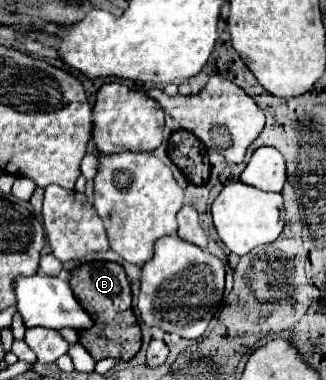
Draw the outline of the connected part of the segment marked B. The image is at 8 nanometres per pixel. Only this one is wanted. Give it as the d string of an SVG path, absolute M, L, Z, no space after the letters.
M89 261L81 263L71 271L69 285L79 301L79 305L91 317L91 327L77 331L79 343L89 351L89 355L99 361L105 357L131 359L141 347L141 331L137 317L131 309L131 287L125 269L111 261Z

